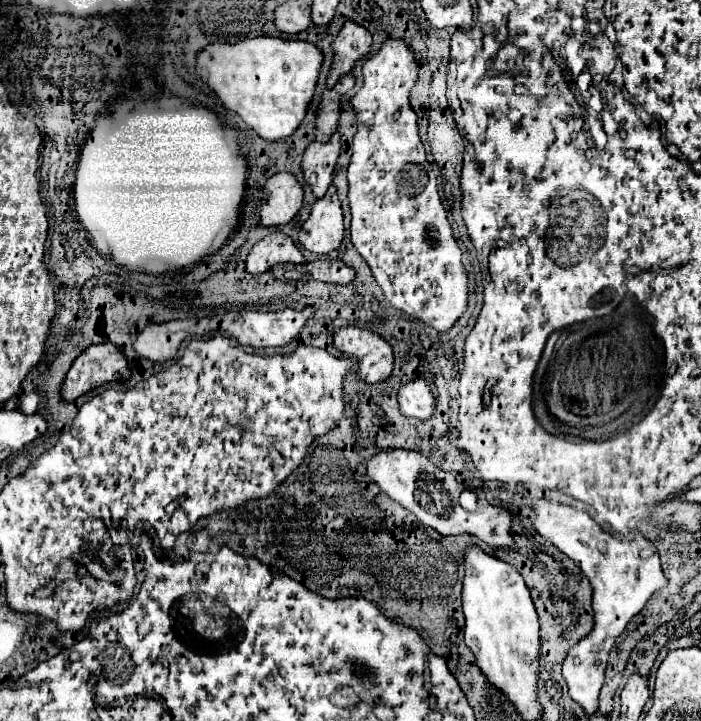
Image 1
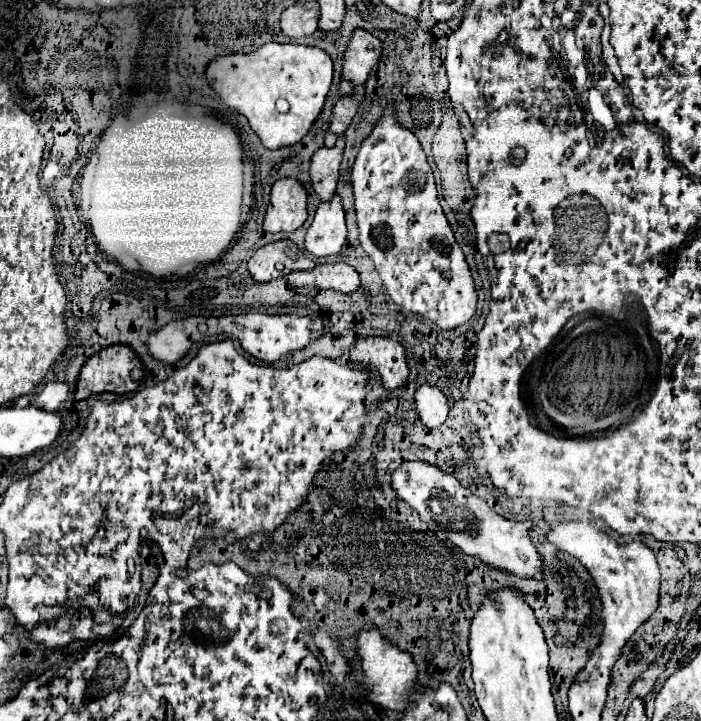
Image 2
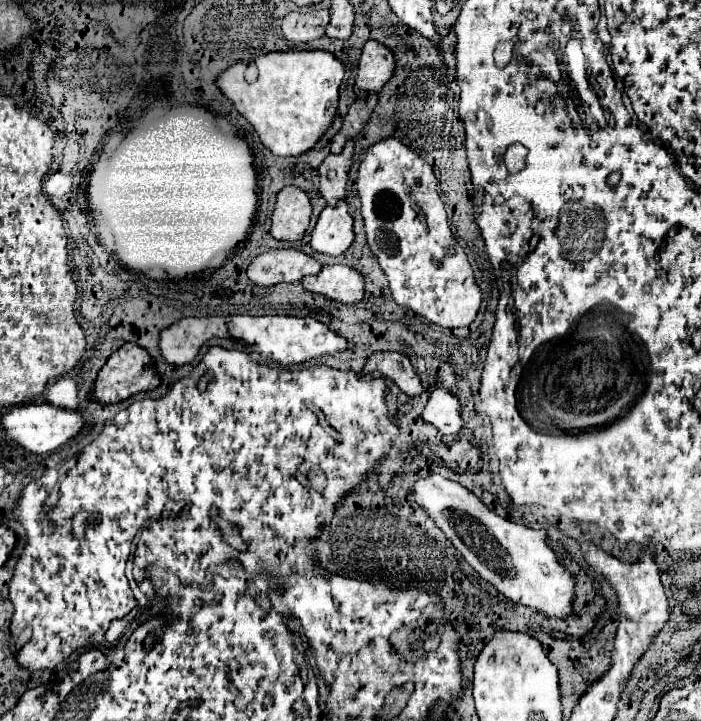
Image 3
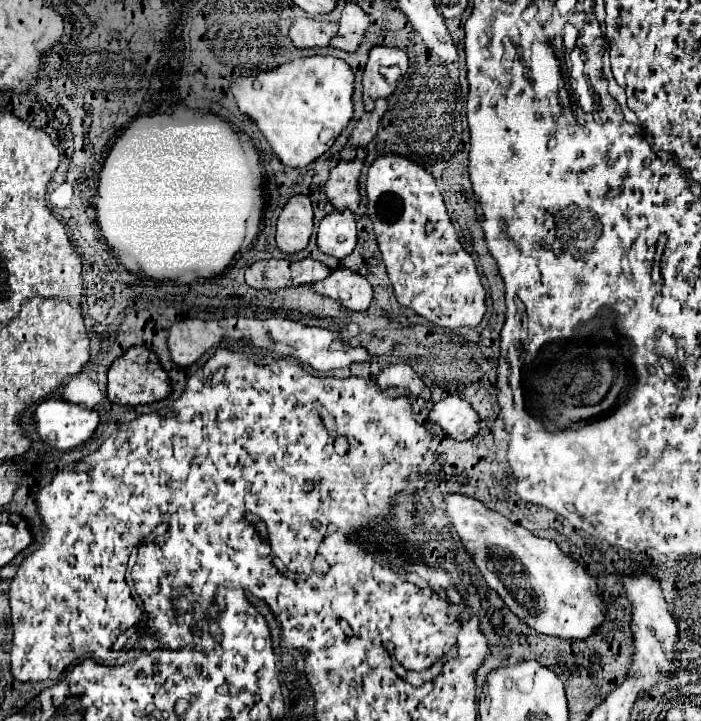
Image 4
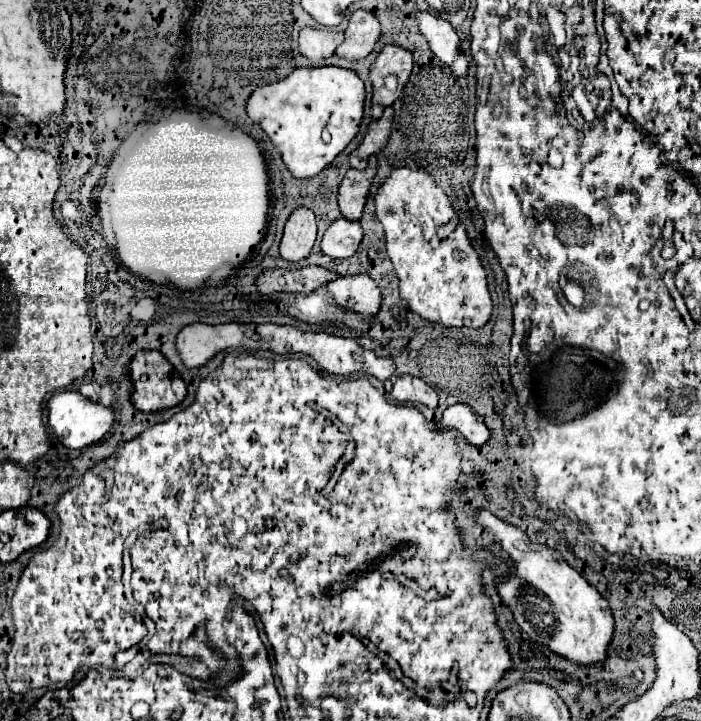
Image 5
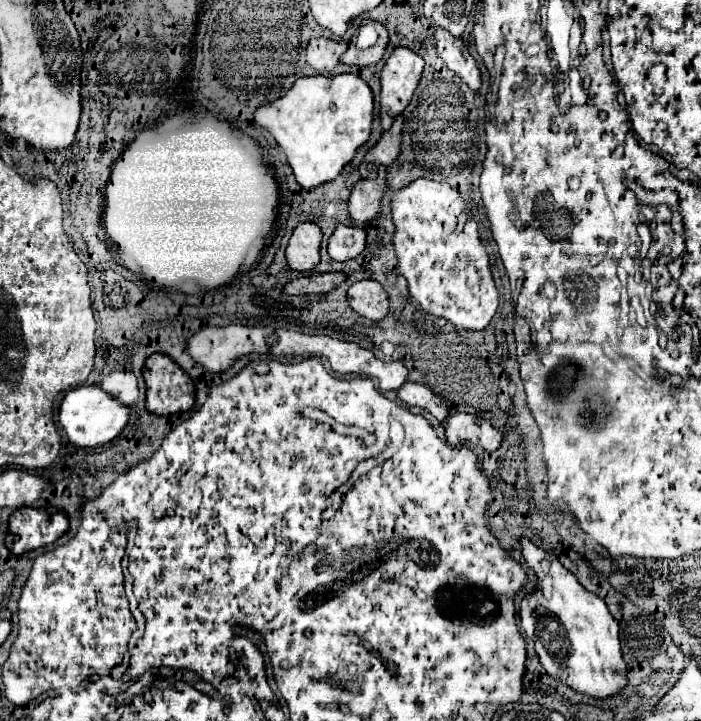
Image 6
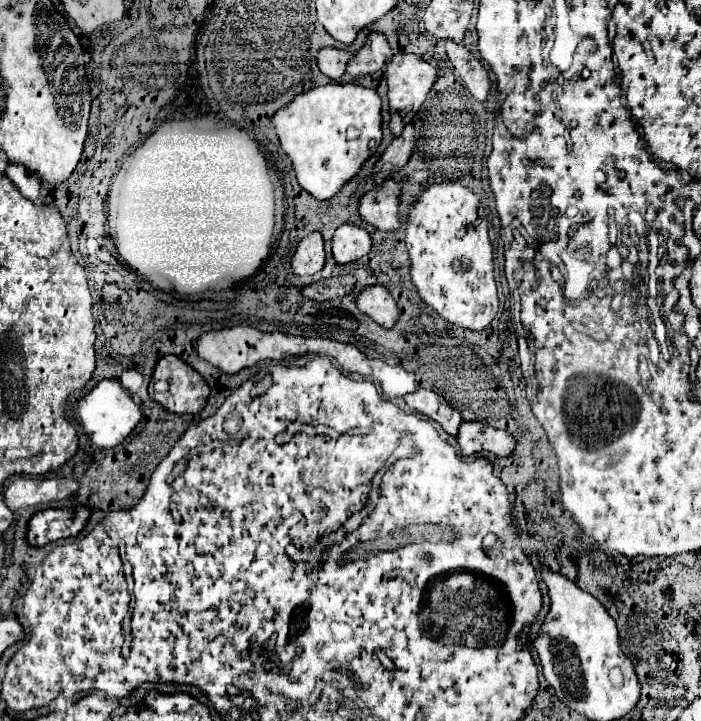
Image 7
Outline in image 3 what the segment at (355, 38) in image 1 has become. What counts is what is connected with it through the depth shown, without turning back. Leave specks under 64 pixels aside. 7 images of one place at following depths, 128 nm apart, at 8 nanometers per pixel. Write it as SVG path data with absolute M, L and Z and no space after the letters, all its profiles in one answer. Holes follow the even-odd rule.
M368 40L358 62L356 88L378 92L390 80L394 68L396 68L394 54L384 44L376 40Z

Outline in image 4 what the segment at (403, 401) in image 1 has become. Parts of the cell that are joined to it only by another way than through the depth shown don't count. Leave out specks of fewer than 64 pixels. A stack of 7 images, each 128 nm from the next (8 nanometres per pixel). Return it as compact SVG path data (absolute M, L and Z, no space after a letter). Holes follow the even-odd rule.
M448 396L438 402L430 412L430 420L440 424L448 436L456 440L472 440L480 432L478 414L466 400L458 396Z

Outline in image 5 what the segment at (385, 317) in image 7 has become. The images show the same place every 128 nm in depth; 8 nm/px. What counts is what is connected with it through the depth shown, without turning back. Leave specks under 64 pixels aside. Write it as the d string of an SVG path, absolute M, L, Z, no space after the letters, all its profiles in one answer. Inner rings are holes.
M368 274L342 276L328 284L328 292L338 302L338 306L358 314L374 316L382 306L380 288Z

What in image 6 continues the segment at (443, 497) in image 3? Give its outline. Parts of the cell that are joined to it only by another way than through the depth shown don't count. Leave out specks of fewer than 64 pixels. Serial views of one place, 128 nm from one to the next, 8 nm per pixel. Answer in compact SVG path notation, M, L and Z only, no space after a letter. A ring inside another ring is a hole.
M522 540L522 554L538 576L538 590L522 600L520 626L534 640L546 674L590 698L604 700L622 694L628 684L628 668L622 660L618 622L608 612L606 602L588 592L554 554L544 552L530 540Z

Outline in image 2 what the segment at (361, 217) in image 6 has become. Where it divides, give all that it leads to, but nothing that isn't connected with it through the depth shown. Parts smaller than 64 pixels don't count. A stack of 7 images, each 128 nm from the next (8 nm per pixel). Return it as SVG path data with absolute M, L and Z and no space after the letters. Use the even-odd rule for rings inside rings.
M338 136L334 148L320 148L312 156L310 176L312 188L320 196L320 200L332 200L338 186L338 170L344 154L344 136Z

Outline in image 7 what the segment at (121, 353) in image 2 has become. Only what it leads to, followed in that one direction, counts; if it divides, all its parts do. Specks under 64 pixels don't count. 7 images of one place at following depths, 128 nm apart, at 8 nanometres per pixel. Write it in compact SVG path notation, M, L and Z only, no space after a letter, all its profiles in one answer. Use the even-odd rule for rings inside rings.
M162 356L156 364L152 382L150 382L150 396L160 402L168 412L174 414L198 414L204 410L210 386L206 380L178 356ZM154 382L168 382L168 392L158 394L154 390Z

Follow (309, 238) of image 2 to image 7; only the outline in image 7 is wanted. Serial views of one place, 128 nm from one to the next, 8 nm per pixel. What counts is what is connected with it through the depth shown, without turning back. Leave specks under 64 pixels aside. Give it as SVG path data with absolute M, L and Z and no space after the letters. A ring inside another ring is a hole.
M344 224L334 232L332 238L332 254L338 264L350 264L364 254L368 254L372 248L372 240L368 230L354 226L354 224Z

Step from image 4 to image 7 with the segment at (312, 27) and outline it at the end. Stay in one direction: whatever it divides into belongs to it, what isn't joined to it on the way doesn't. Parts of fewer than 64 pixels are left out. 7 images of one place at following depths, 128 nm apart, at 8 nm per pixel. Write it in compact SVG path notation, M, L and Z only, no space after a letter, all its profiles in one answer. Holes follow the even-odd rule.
M322 48L318 54L318 68L322 74L338 82L342 74L346 72L346 64L352 60L352 54L348 50L338 48Z

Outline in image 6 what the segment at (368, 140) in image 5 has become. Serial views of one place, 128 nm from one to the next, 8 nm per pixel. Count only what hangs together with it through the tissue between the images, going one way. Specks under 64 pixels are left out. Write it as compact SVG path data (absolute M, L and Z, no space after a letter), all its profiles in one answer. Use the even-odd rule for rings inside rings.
M398 118L388 132L382 134L380 142L368 150L364 162L360 164L360 174L362 178L376 178L378 166L390 166L398 154L400 154L400 144L402 144L402 118Z

